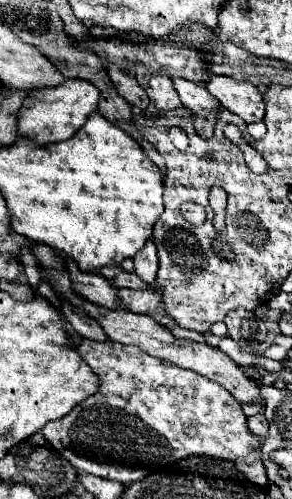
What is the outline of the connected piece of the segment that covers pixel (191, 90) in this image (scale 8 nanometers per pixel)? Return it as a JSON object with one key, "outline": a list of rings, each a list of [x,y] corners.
{"outline":[[[179,77],[173,79],[173,83],[175,83],[175,89],[177,89],[183,105],[187,109],[191,109],[191,113],[197,119],[203,119],[203,121],[195,121],[197,135],[201,135],[203,139],[211,139],[213,129],[215,129],[215,121],[221,111],[219,101],[203,85],[187,83],[185,79],[179,79]]]}

